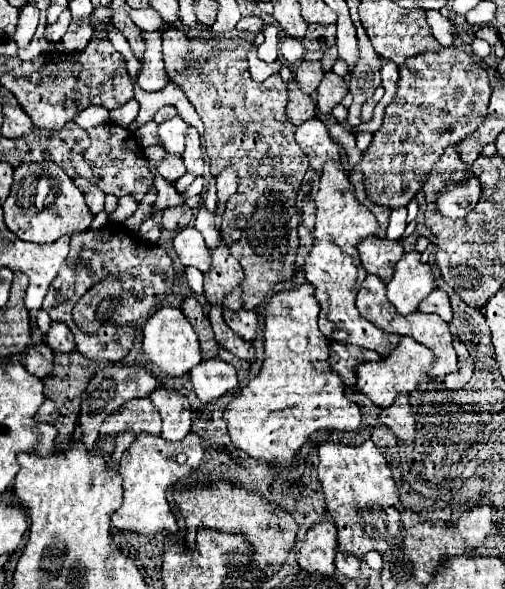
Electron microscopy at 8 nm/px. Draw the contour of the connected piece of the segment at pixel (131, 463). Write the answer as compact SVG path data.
M188 434L176 444L168 444L168 440L164 440L162 436L136 436L136 440L124 450L120 460L120 474L124 478L124 502L112 514L112 526L138 532L146 538L154 538L160 530L166 530L170 534L176 532L178 528L166 500L166 490L176 480L190 478L192 470L200 466L202 454L204 446L196 434Z

